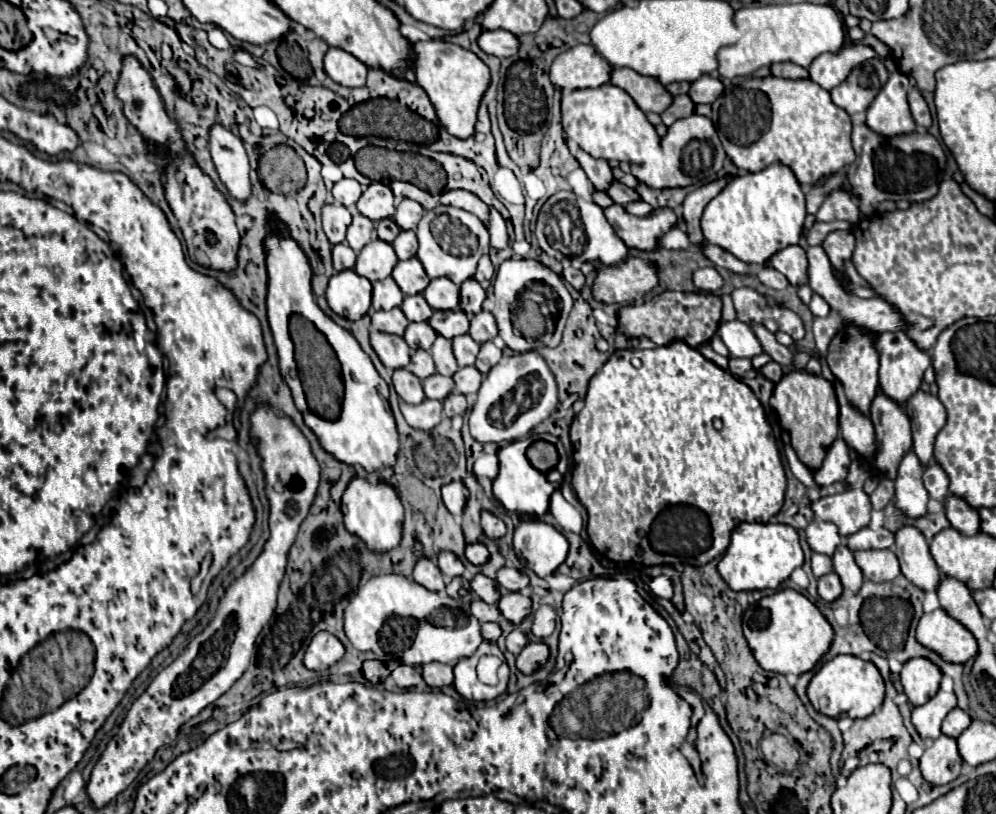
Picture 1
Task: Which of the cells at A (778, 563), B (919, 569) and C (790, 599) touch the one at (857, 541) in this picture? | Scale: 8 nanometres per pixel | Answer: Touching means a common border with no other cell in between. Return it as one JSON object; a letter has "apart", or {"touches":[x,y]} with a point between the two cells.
{"A":"apart","B":{"touches":[894,539]},"C":"apart"}

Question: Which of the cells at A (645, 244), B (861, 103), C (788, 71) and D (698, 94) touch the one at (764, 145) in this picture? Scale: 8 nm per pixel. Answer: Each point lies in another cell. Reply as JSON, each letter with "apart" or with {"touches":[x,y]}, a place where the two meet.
{"A":"apart","B":{"touches":[839,106]},"C":{"touches":[789,78]},"D":{"touches":[720,95]}}

